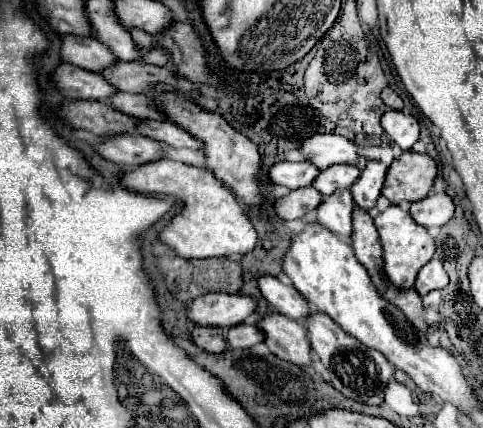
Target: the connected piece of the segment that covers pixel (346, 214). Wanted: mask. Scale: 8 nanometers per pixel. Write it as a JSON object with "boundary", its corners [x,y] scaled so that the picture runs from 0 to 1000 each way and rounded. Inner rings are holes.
{"boundary":[[[712,442],[708,451],[692,451],[692,460],[675,460],[667,470],[667,479],[658,484],[658,521],[692,549],[729,554],[729,493],[729,451]]]}

